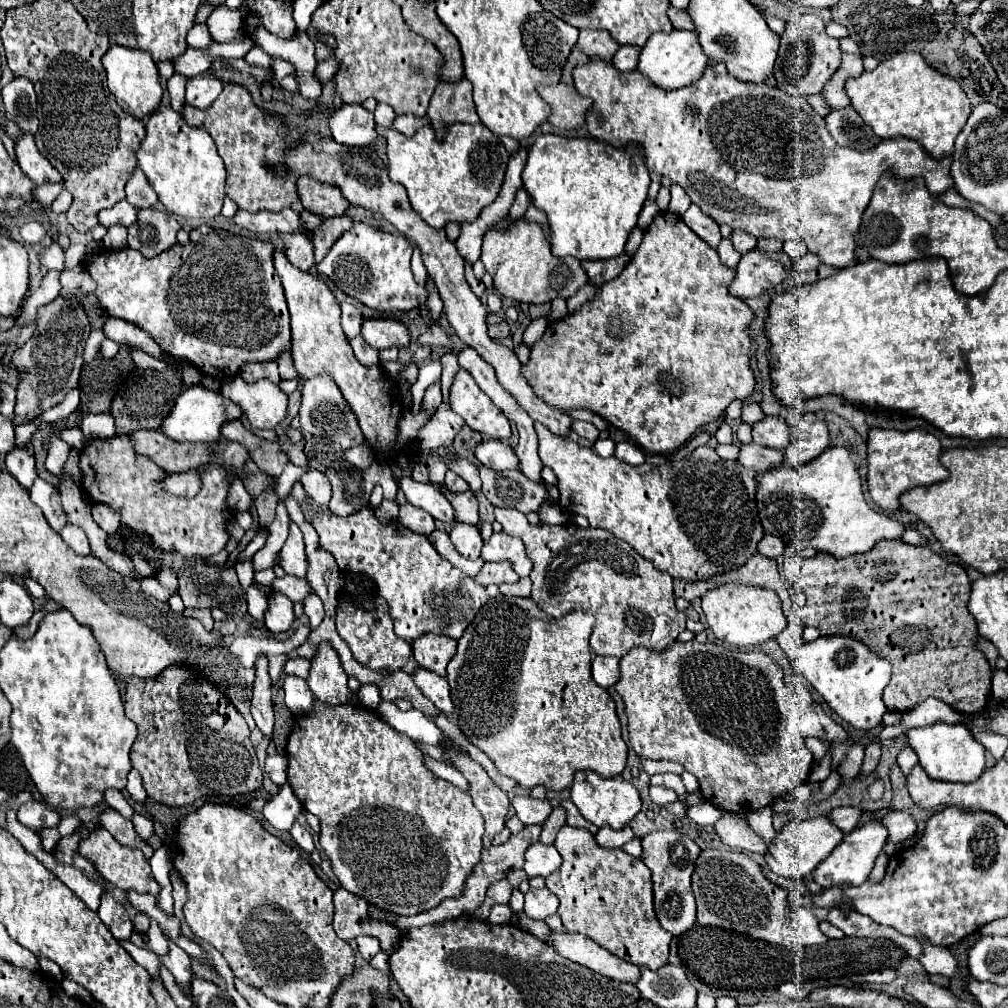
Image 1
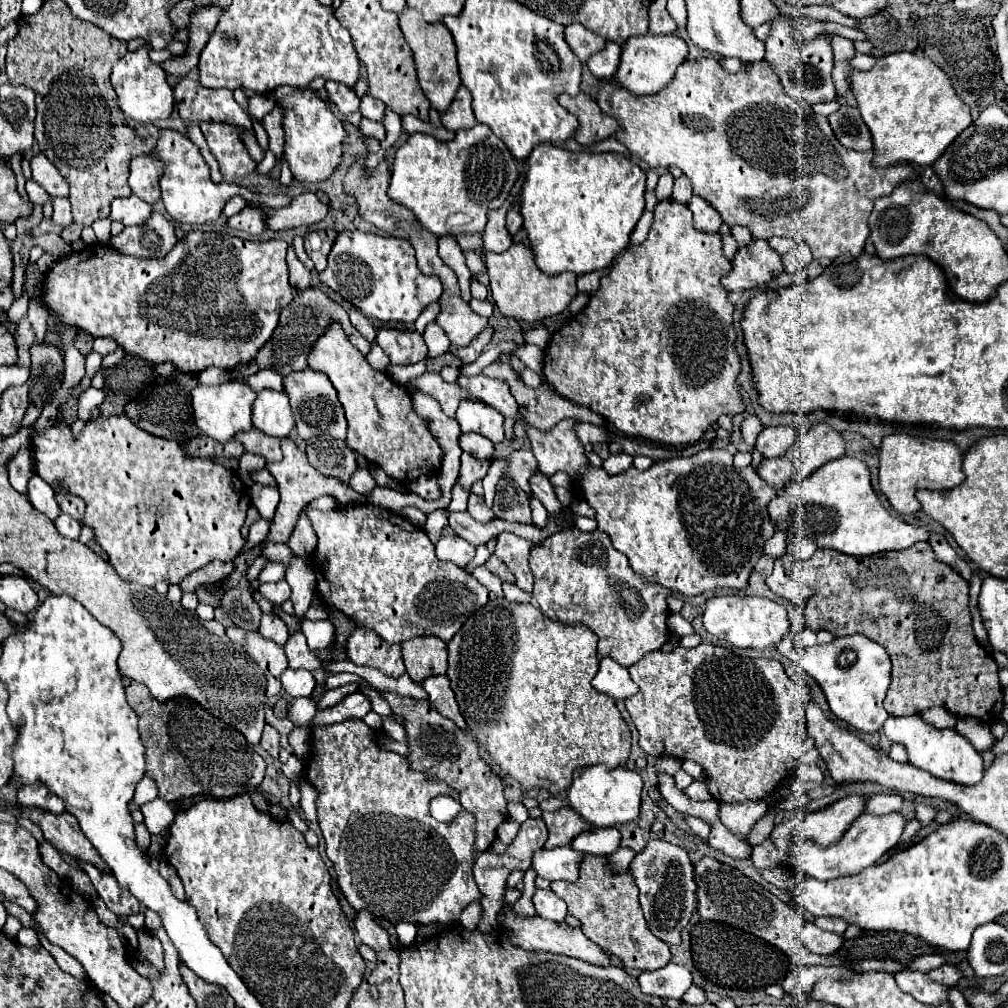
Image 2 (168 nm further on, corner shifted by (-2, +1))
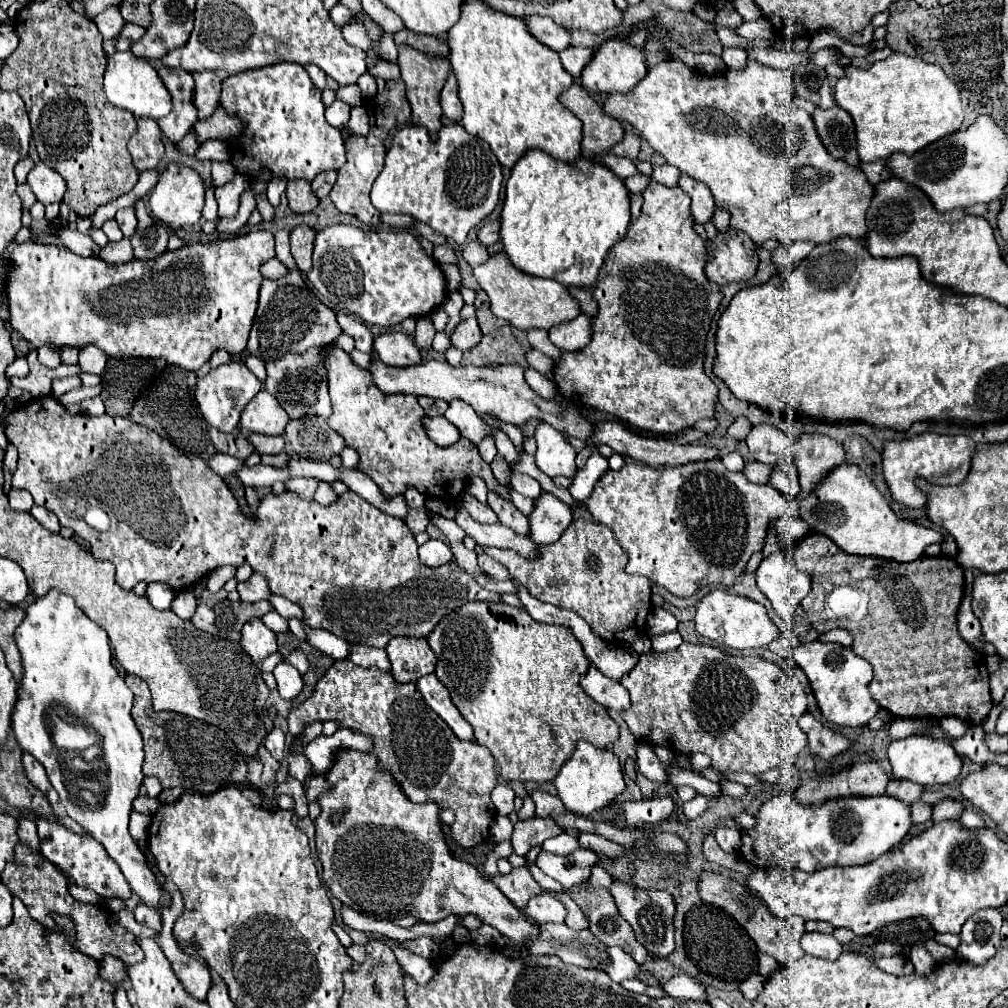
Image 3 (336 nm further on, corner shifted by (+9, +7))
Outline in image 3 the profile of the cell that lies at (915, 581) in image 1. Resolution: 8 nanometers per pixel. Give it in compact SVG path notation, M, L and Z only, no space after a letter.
M807 533L803 539L789 543L785 553L797 571L811 577L811 593L801 601L801 607L813 629L819 633L837 627L849 629L853 633L853 651L873 665L869 691L879 707L895 717L909 719L959 717L963 721L969 719L969 725L981 725L983 719L987 719L993 701L985 655L967 645L957 631L957 609L965 589L963 567L957 561L949 557L919 557L907 565L885 563L877 557L847 555L821 533Z

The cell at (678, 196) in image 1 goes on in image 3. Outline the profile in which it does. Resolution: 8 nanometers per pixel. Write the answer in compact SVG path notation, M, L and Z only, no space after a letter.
M665 163L665 165L653 165L653 173L651 173L651 179L661 183L661 185L667 185L667 187L675 187L677 185L677 179L679 179L679 171Z

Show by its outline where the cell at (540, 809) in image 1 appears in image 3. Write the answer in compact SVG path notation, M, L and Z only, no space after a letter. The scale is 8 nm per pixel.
M497 785L491 793L491 799L497 807L499 815L509 815L513 811L513 799L515 799L515 791L507 785Z

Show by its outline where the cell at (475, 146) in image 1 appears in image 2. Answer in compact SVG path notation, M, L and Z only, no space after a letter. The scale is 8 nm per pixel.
M478 123L472 129L460 129L452 141L440 141L426 133L410 135L394 153L388 195L410 209L436 237L460 235L484 229L488 211L502 207L516 177L518 165L504 141L488 125Z

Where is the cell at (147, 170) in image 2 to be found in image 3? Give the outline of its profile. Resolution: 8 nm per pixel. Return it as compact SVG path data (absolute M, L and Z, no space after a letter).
M137 119L137 131L127 143L129 153L133 157L133 165L139 171L155 169L157 163L161 161L165 147L161 143L161 131L159 125L153 119Z

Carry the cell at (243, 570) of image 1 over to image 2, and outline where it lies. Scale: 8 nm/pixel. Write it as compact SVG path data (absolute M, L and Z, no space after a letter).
M284 437L280 441L282 445L282 451L284 451L284 459L280 463L270 463L268 465L268 471L272 473L272 477L276 479L278 483L278 489L280 489L280 503L278 503L278 509L276 509L276 515L274 515L274 521L270 525L270 531L266 535L266 539L260 543L260 547L264 547L268 541L272 543L286 543L292 529L294 529L294 523L298 519L298 513L312 501L312 499L318 499L322 495L334 495L342 505L362 505L362 503L368 503L368 497L366 495L360 495L356 493L350 485L344 485L342 481L334 479L334 477L324 477L322 473L318 473L306 459L306 455L298 449L298 445Z

